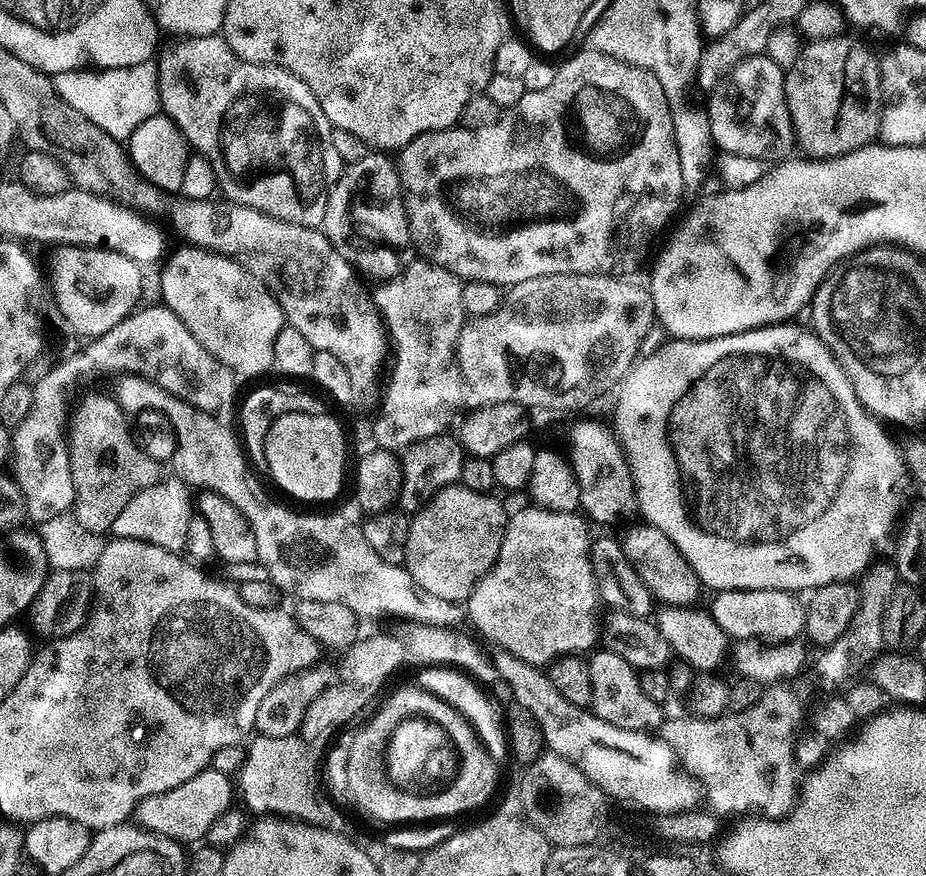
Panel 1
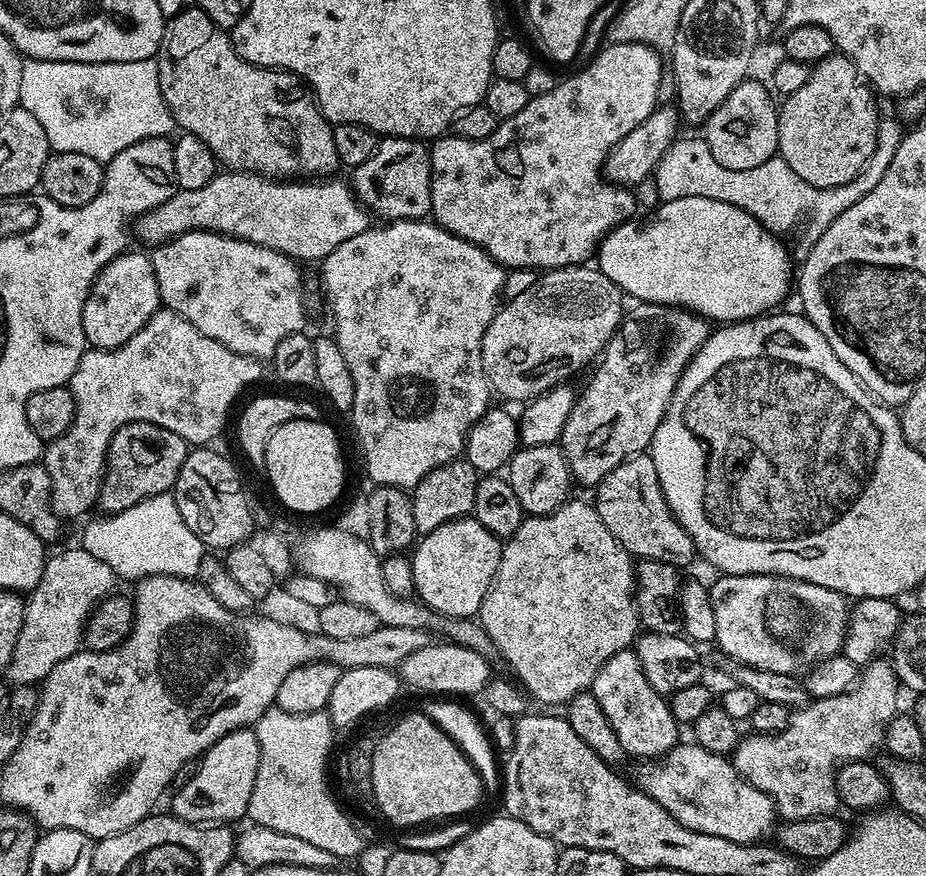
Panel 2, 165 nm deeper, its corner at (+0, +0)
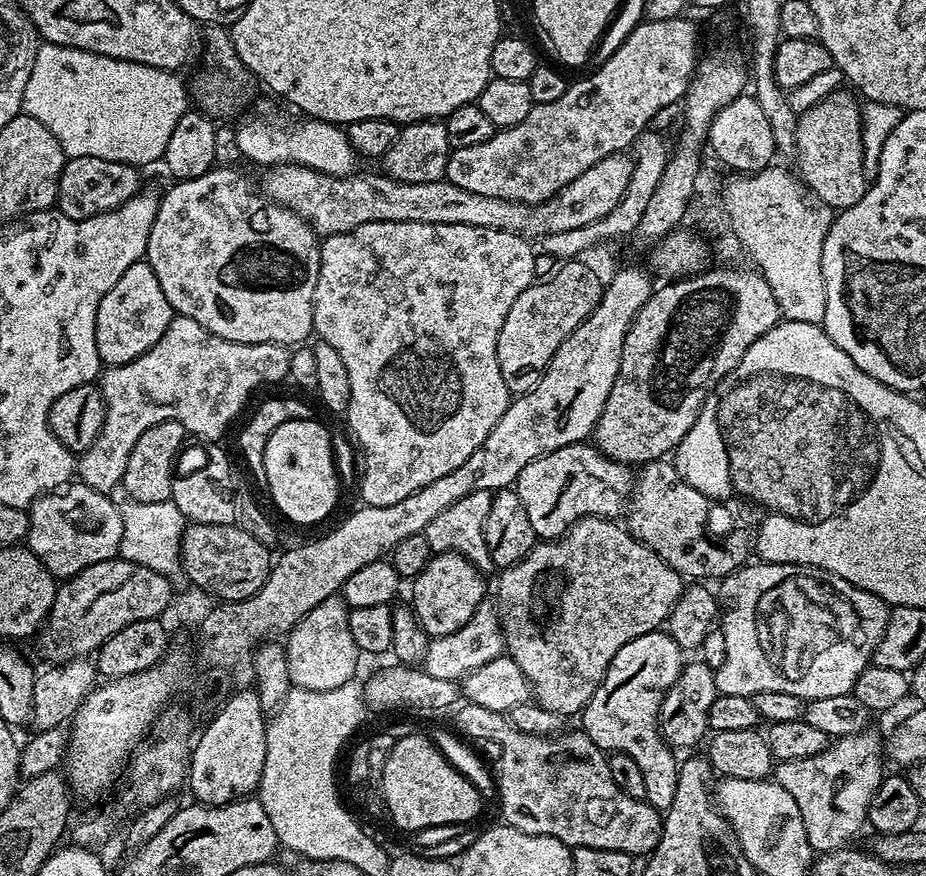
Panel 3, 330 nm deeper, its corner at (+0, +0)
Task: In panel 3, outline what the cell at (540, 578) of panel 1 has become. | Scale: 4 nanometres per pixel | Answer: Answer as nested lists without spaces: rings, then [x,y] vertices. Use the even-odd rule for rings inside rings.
[[[587,516],[574,522],[558,539],[540,540],[518,563],[503,569],[496,584],[494,607],[500,615],[506,654],[526,674],[535,703],[565,718],[583,713],[614,654],[626,642],[657,631],[686,587],[679,572],[632,537],[627,527],[619,528],[616,523],[615,519],[602,516]]]

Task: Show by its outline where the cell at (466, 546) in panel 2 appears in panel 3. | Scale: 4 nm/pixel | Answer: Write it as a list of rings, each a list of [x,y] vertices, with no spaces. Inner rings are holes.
[[[453,552],[435,553],[427,566],[415,576],[410,584],[412,586],[410,606],[415,610],[416,618],[424,628],[424,633],[429,638],[435,638],[446,634],[454,634],[454,630],[462,630],[462,626],[466,626],[466,622],[470,622],[470,618],[474,618],[478,606],[485,603],[484,580],[486,580],[485,573],[472,565],[465,556],[459,556]]]

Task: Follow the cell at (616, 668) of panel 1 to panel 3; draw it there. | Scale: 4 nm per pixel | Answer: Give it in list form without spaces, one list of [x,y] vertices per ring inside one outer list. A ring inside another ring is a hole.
[[[667,631],[642,634],[642,638],[626,642],[626,646],[614,654],[598,690],[594,690],[582,713],[582,731],[598,745],[601,752],[621,752],[634,758],[646,782],[644,799],[661,814],[667,812],[674,802],[680,770],[677,753],[665,744],[660,734],[660,707],[685,663],[684,649],[668,636]]]

